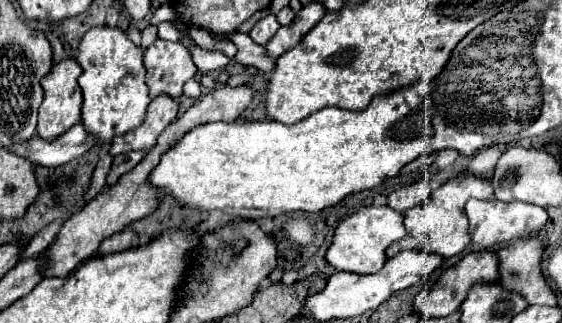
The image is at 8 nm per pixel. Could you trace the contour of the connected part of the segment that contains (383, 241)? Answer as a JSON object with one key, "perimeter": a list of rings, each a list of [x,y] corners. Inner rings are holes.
{"perimeter":[[[366,206],[346,218],[334,232],[332,246],[326,252],[326,260],[344,272],[374,274],[386,264],[386,248],[404,236],[404,214],[390,210],[388,206]]]}

